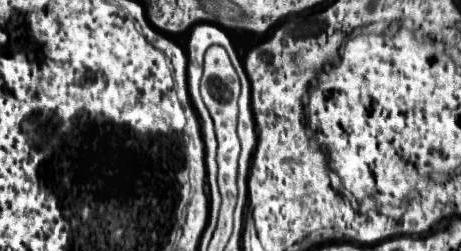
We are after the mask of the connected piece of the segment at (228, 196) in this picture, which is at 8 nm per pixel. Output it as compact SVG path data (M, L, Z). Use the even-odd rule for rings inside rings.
M211 46L205 52L205 72L201 78L201 96L215 122L217 132L217 164L219 164L219 192L221 208L235 208L237 202L237 160L239 160L239 138L237 138L237 98L239 98L239 78L237 72L221 46Z

